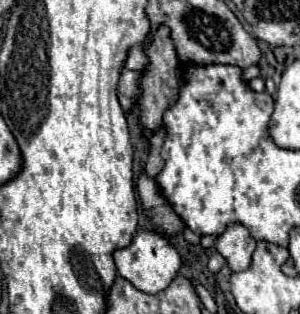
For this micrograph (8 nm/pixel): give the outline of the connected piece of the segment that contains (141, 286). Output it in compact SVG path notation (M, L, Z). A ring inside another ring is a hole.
M140 230L132 238L130 246L114 250L112 256L114 256L118 276L126 278L132 286L136 286L138 290L144 290L146 294L158 294L160 290L164 290L174 280L174 276L182 266L182 256L170 244L170 240L166 240L162 234L152 230Z

